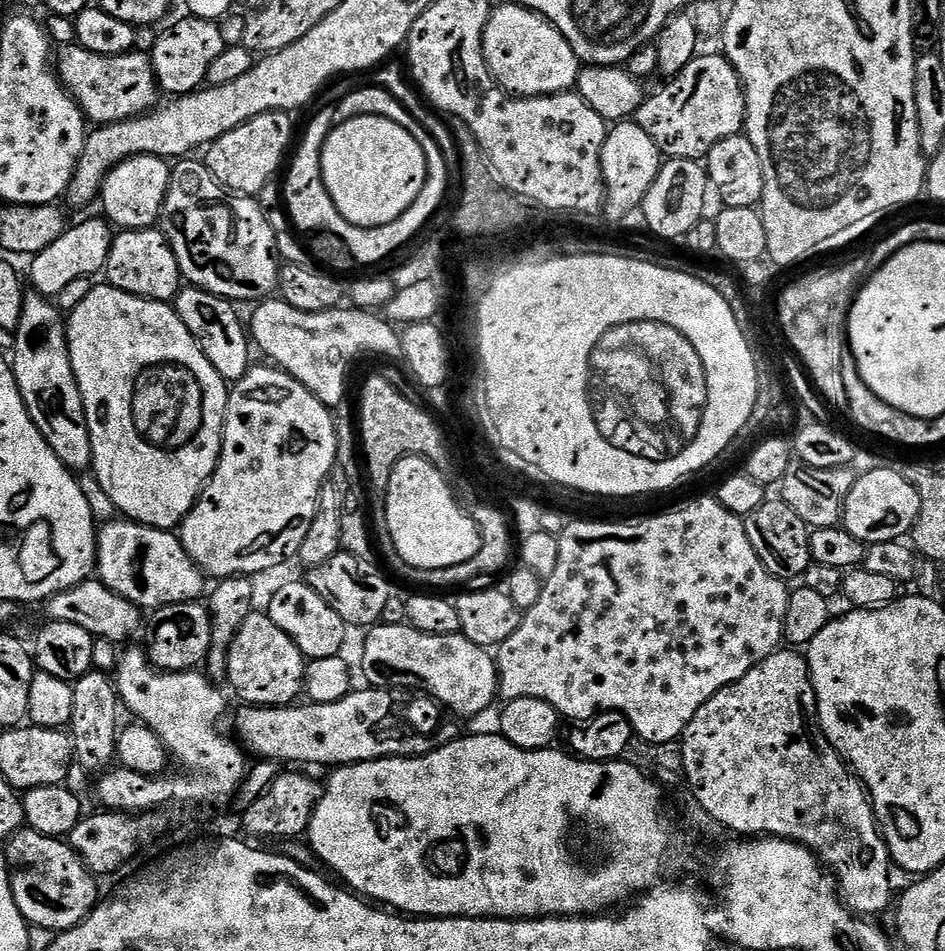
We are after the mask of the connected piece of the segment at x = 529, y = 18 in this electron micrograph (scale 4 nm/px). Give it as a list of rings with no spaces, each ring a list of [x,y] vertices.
[[[504,2],[500,7],[493,7],[492,15],[488,18],[488,25],[484,28],[484,57],[488,63],[488,68],[492,72],[493,78],[500,83],[501,88],[505,92],[517,97],[517,96],[553,96],[559,92],[567,92],[569,90],[575,89],[576,79],[580,73],[582,67],[582,61],[574,54],[574,50],[570,46],[570,42],[566,42],[566,38],[562,33],[555,28],[545,16],[540,16],[534,10],[529,8],[523,8],[518,2]]]

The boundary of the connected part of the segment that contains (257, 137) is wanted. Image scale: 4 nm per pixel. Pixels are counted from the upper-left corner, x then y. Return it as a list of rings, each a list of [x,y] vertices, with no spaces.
[[[287,112],[258,114],[256,118],[250,118],[250,122],[222,134],[222,138],[207,145],[206,163],[210,174],[214,174],[216,183],[221,188],[227,188],[229,192],[253,198],[259,197],[261,195],[259,192],[271,182],[272,175],[280,168],[280,163],[282,168],[289,155],[290,145],[293,143],[292,119],[293,117]]]

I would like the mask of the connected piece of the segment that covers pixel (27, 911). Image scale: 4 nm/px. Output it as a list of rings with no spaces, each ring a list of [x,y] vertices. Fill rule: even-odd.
[[[25,826],[21,832],[14,834],[6,841],[6,848],[8,848],[6,855],[12,877],[14,902],[18,902],[18,910],[22,910],[24,919],[31,927],[44,927],[55,934],[69,932],[72,928],[77,928],[90,915],[101,899],[100,892],[96,889],[97,877],[84,864],[83,858],[63,839],[43,836],[40,832]]]

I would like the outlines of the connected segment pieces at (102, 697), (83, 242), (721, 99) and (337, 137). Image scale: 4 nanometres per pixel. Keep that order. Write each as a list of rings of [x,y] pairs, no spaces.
[[[90,671],[75,681],[72,689],[74,694],[74,714],[70,725],[72,737],[72,750],[74,760],[88,772],[103,774],[117,763],[116,737],[119,736],[122,727],[120,712],[122,705],[113,679],[107,672]]]
[[[99,219],[84,220],[81,224],[73,223],[64,231],[62,238],[58,238],[58,242],[50,242],[46,250],[31,257],[31,287],[35,291],[42,296],[56,298],[62,290],[66,290],[66,286],[70,286],[70,282],[78,278],[95,277],[95,272],[103,273],[107,269],[114,228],[107,219]]]
[[[697,55],[682,71],[667,81],[665,88],[649,95],[636,112],[634,123],[642,126],[665,157],[674,160],[703,161],[722,138],[744,132],[748,107],[744,84],[728,57]]]
[[[355,116],[339,121],[328,133],[322,150],[322,174],[326,190],[330,190],[334,206],[338,206],[339,219],[345,220],[348,226],[356,230],[381,228],[406,214],[406,210],[419,201],[420,191],[428,181],[428,163],[420,141],[405,130],[399,119],[387,120],[386,116]]]

